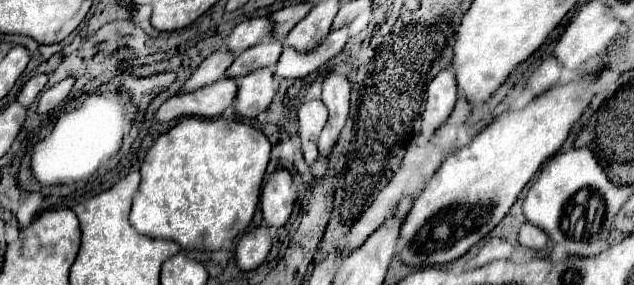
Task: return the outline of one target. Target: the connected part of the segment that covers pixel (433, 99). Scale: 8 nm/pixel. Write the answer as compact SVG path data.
M444 68L436 74L432 82L428 82L426 90L426 108L422 114L422 142L432 136L432 130L452 114L452 106L456 106L458 84L452 68Z

